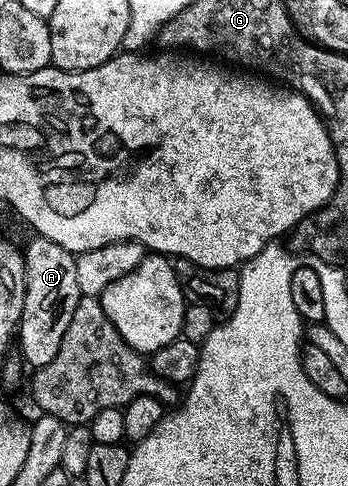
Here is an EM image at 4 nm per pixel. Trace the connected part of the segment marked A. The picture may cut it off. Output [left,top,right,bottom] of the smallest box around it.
[16,236,80,368]

